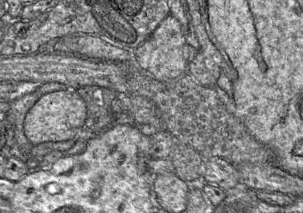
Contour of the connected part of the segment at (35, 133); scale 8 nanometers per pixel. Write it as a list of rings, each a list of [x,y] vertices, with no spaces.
[[[75,89],[53,91],[43,95],[27,112],[24,133],[33,145],[67,141],[74,138],[78,130],[84,126],[86,117],[86,104]]]

